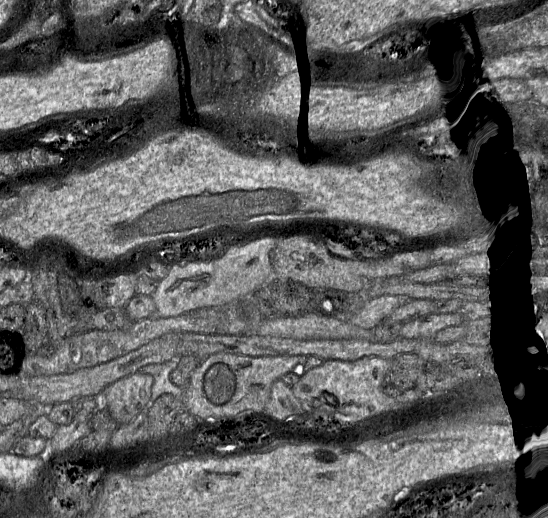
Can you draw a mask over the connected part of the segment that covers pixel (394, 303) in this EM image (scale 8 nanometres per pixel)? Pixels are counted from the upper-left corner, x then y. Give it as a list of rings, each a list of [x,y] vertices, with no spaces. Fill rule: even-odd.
[[[387,294],[368,298],[360,310],[348,319],[359,327],[374,329],[407,300],[410,300],[408,296]]]

